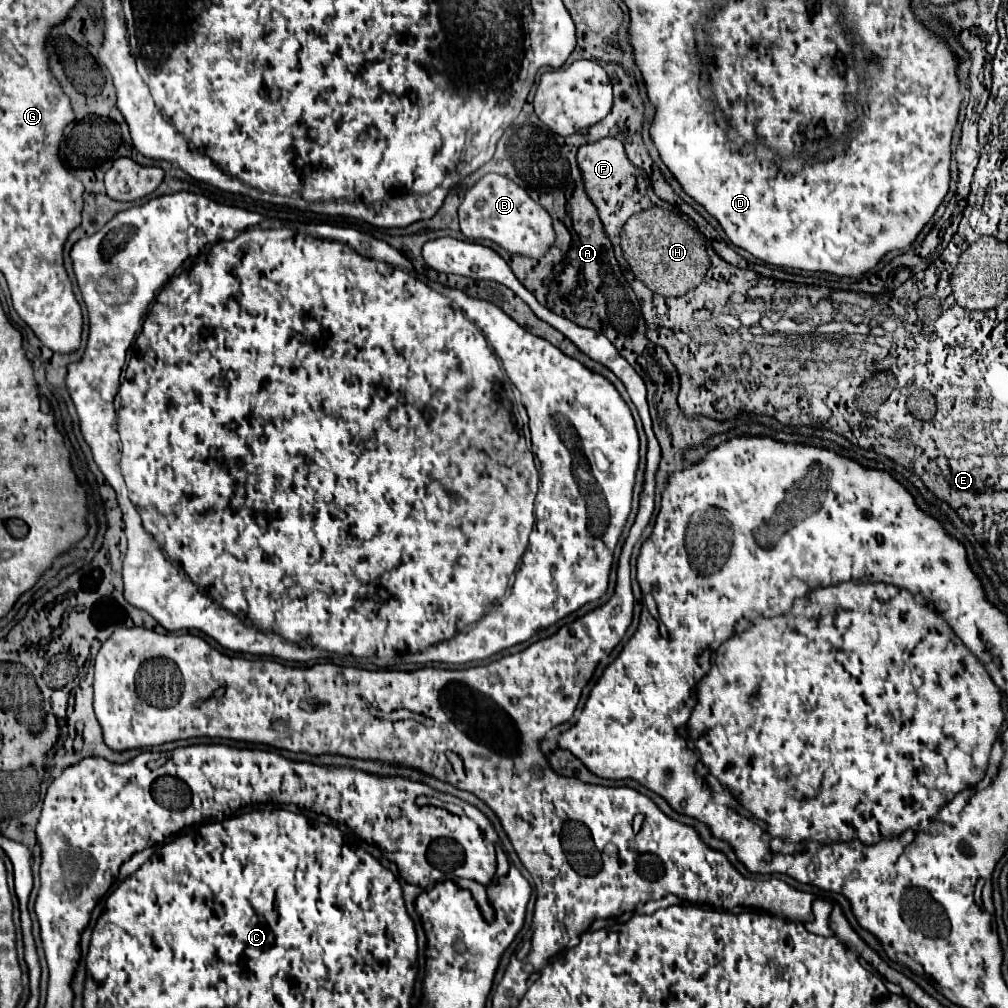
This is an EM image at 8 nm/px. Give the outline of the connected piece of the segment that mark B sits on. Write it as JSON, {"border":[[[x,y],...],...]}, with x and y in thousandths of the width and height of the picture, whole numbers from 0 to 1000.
{"border":[[[481,173],[463,188],[459,202],[455,204],[455,222],[461,236],[487,238],[503,250],[523,256],[539,256],[551,240],[551,228],[545,210],[525,196],[521,187],[495,173]]]}

